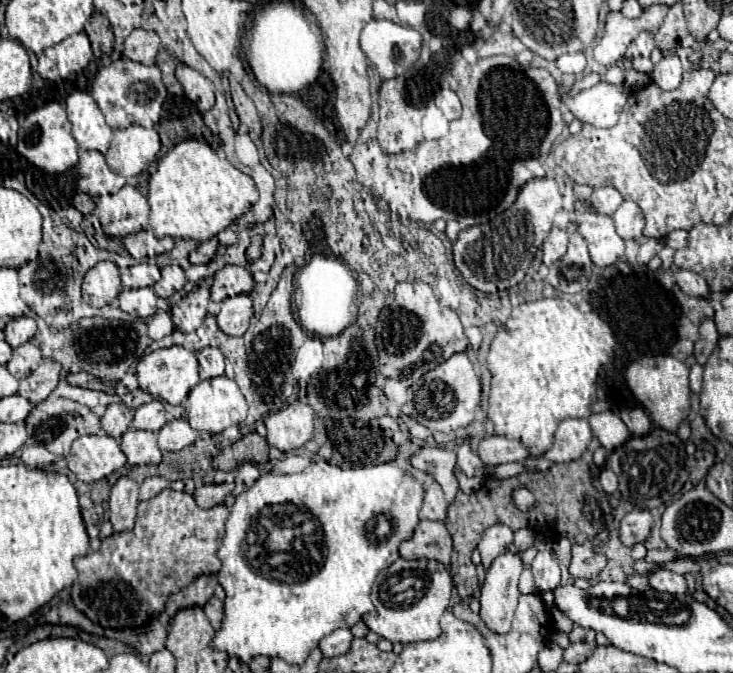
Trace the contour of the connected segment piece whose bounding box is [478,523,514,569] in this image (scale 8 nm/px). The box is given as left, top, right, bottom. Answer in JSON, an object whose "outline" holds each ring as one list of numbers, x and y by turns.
{"outline":[[500,523,492,525,484,531,484,535,478,543,478,551,480,551,480,557,482,557,484,569,488,569,490,563,512,545,512,539,514,539,512,529,506,527,506,525,500,525]]}

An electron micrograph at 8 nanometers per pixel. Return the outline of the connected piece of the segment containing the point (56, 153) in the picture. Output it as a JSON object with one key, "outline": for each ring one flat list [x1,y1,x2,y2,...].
{"outline":[[50,101,26,115,18,131,18,153,46,173,64,173,78,163,78,145,70,133,70,121,60,103]]}

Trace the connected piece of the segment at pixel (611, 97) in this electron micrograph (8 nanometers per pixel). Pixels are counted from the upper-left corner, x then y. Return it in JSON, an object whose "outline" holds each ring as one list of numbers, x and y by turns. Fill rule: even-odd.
{"outline":[[604,81,586,91,580,91,574,97,564,97,564,103,576,119,602,129,614,127,618,123,626,101,628,93,624,87,610,85]]}

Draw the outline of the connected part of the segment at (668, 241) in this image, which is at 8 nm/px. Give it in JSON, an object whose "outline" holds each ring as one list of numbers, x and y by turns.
{"outline":[[672,231,664,237,664,245,672,247,672,249,682,249,682,245,686,245,686,231]]}

